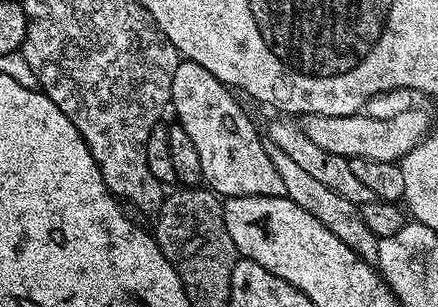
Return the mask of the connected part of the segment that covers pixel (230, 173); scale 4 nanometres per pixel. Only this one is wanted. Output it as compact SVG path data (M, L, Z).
M181 59L178 70L172 75L171 111L176 111L175 119L190 134L190 142L198 149L198 159L202 162L204 184L211 188L217 196L283 196L284 187L278 170L274 170L274 162L270 162L270 154L266 154L264 140L256 133L252 120L240 109L240 104L232 96L227 84L223 84L206 66L198 66L198 62Z

